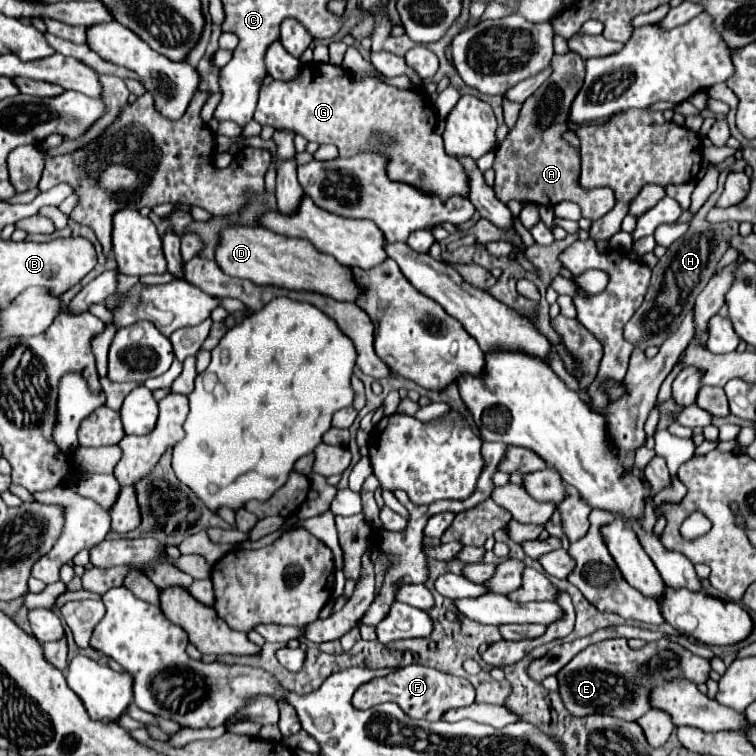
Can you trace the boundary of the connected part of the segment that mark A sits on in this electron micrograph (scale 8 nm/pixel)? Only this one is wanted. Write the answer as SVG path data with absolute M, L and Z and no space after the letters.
M570 51L566 55L554 55L552 67L554 71L548 77L548 87L542 85L524 101L516 125L496 151L494 193L502 203L514 199L554 207L556 203L572 201L580 205L582 217L596 221L612 209L612 189L584 189L580 185L580 151L564 139L564 133L570 131L570 105L584 83L584 59Z

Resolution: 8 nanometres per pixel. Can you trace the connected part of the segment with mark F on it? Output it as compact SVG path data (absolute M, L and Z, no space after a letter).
M408 665L402 667L398 673L382 677L382 679L372 679L370 683L364 683L352 699L352 705L356 709L370 709L378 703L386 703L386 701L394 701L402 707L402 711L406 715L410 715L412 719L426 719L426 721L438 721L440 715L444 715L444 711L452 709L452 707L464 707L468 703L474 701L474 689L472 683L468 683L466 679L460 677L444 677L444 673L430 669L430 667L422 667L422 665Z

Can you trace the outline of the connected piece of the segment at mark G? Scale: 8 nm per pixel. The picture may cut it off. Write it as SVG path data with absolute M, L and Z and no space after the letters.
M310 63L310 65L302 65L300 75L292 83L274 81L270 85L262 85L254 119L260 125L270 125L274 129L290 129L306 137L308 141L316 141L320 145L332 143L338 147L340 157L354 157L358 153L382 153L388 159L388 171L386 171L388 179L412 185L418 191L426 195L436 195L442 201L454 195L460 197L470 195L468 175L456 159L444 153L442 135L434 133L438 121L436 111L430 105L426 93L422 95L420 89L398 89L378 79L354 81L350 73L346 73L342 67Z

